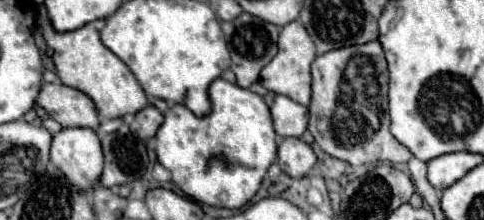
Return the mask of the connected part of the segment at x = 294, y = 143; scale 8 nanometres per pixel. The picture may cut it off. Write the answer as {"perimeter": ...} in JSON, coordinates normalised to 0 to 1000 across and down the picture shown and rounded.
{"perimeter":[[[593,623],[576,659],[572,741],[597,805],[618,814],[618,805],[638,795],[638,777],[651,759],[655,705],[647,695],[647,677],[630,641]]]}

